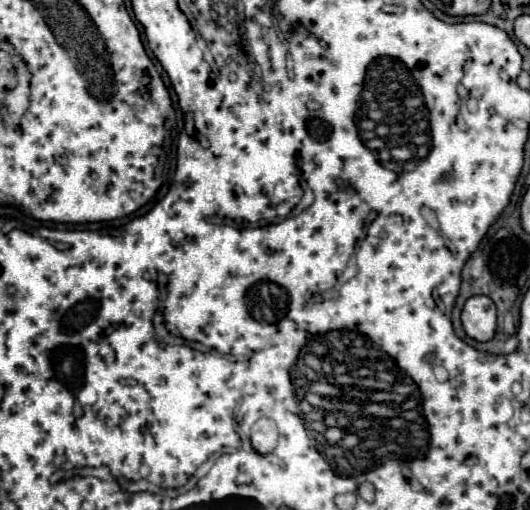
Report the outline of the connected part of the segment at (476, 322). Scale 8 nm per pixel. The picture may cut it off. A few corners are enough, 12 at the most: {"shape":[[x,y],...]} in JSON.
{"shape":[[486,295],[470,297],[462,325],[474,341],[496,333],[496,305]]}

